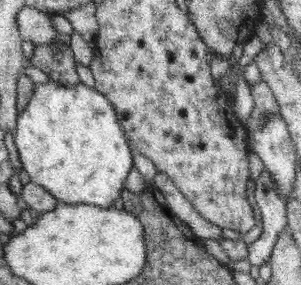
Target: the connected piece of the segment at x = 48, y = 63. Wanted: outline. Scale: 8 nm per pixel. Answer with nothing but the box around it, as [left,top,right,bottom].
[28,38,80,86]

